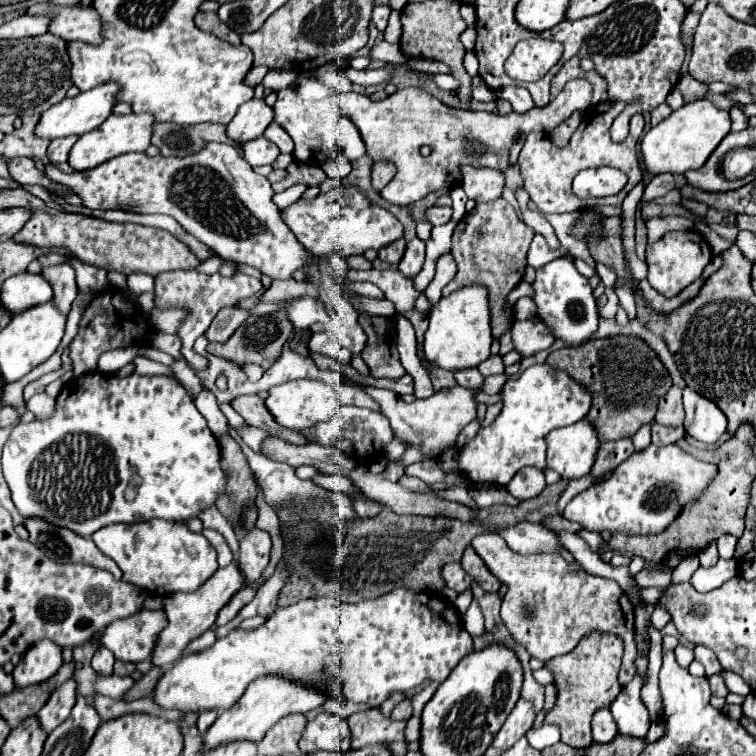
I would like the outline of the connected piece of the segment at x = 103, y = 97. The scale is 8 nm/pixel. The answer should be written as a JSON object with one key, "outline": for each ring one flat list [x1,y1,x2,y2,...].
{"outline":[[109,81,109,83,103,83,103,85,95,87,95,89,79,93,73,99,63,99,61,103,49,107,49,111,41,113,39,123,35,125,35,137,53,141,53,139,59,139,59,137,69,137,69,135,77,135,79,137,79,135,85,135,85,133,93,131,95,127,99,127,111,115,117,91,119,91,117,83]]}

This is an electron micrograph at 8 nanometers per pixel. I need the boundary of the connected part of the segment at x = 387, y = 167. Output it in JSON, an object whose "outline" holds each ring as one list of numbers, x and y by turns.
{"outline":[[378,161,373,163,371,172,372,187,380,192,389,181,394,177,396,167,388,161]]}

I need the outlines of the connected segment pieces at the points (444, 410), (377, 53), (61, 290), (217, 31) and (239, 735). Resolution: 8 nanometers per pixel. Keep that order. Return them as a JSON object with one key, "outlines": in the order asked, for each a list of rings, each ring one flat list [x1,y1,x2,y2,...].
{"outlines":[[[357,383,355,387,365,391,375,403,379,403,381,413,389,419,391,429,399,439,403,439,409,447,419,447,421,453,427,455,429,459,449,451,455,445,461,429,475,419,477,405,473,401,473,391,459,387,459,385,449,389,447,393,435,393,427,399,417,399,413,403,405,403,391,389,377,389,377,387,367,385,367,383]],[[381,41,369,49,369,61,381,61,381,63,407,63,409,59,401,53,399,45,391,45,387,41]],[[55,265,55,267,45,267,43,273,45,279,49,279,49,285,53,287,53,299,51,303,63,313,69,315,71,303,77,297,77,283,75,283,75,271,71,265]],[[199,11,195,15,195,23,197,23,199,29,209,31,209,33,217,35,219,39,223,39,223,41,227,41,231,45,239,45,241,43,241,37,233,29,229,29,215,13,203,13,203,11]],[[269,675,269,677,259,677,255,679,247,691,241,695,241,699,227,711,223,711,217,721,207,729,207,733,203,735,203,753,205,751,211,751,213,747,219,747,219,745,225,745,225,743,233,743,233,741,253,741,253,743,259,743,265,733,279,721,283,719,285,715,291,715,291,713,307,713,315,707,319,707,327,697,321,695,319,691,315,689,307,689,307,687,301,687,297,683,291,683,287,679,281,679,281,677,275,677,275,675]]]}

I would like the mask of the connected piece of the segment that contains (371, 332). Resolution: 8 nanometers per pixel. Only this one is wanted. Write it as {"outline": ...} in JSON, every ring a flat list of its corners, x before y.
{"outline":[[359,317,359,323,367,335,367,345,361,351,363,361,369,365,373,377,399,379,405,369,395,349,395,321,389,317]]}

